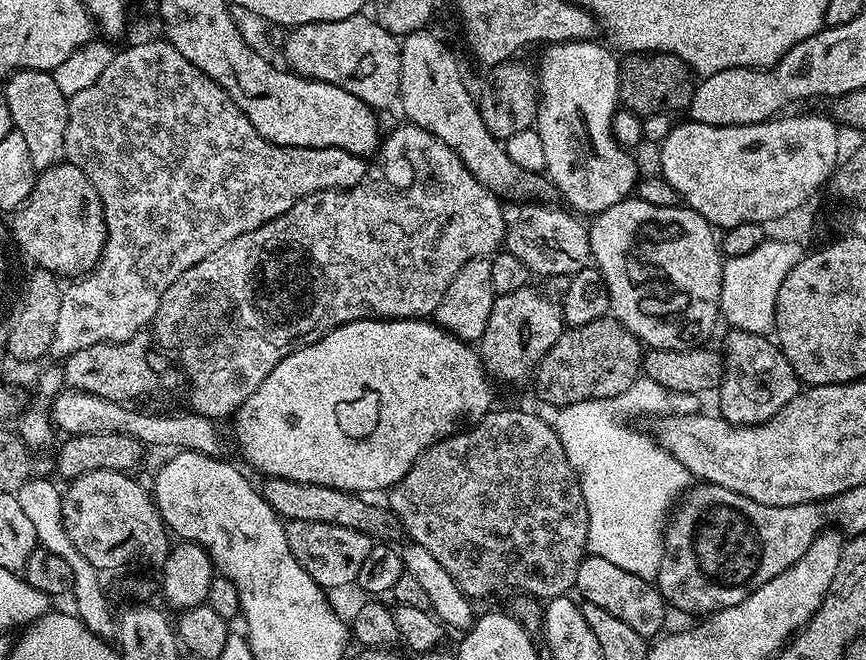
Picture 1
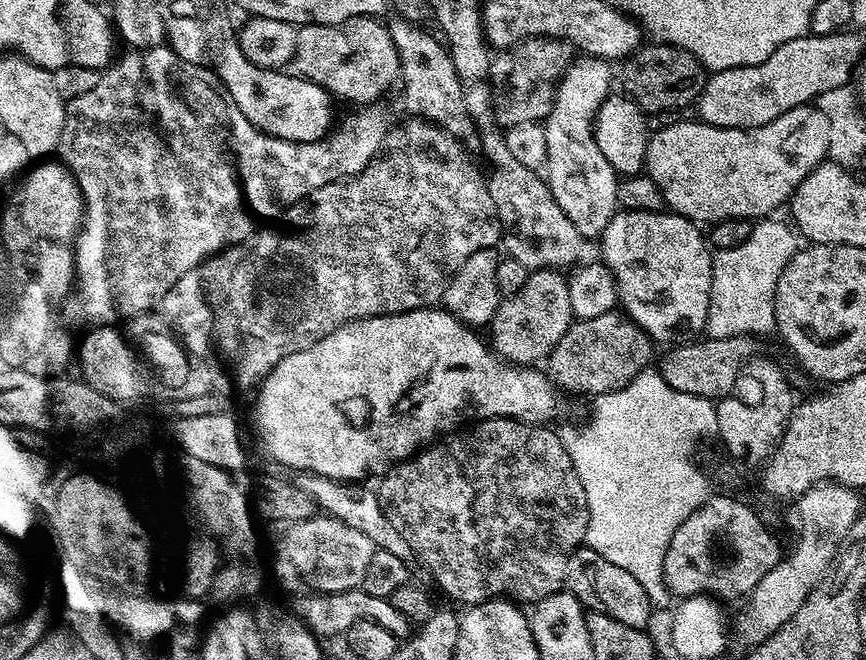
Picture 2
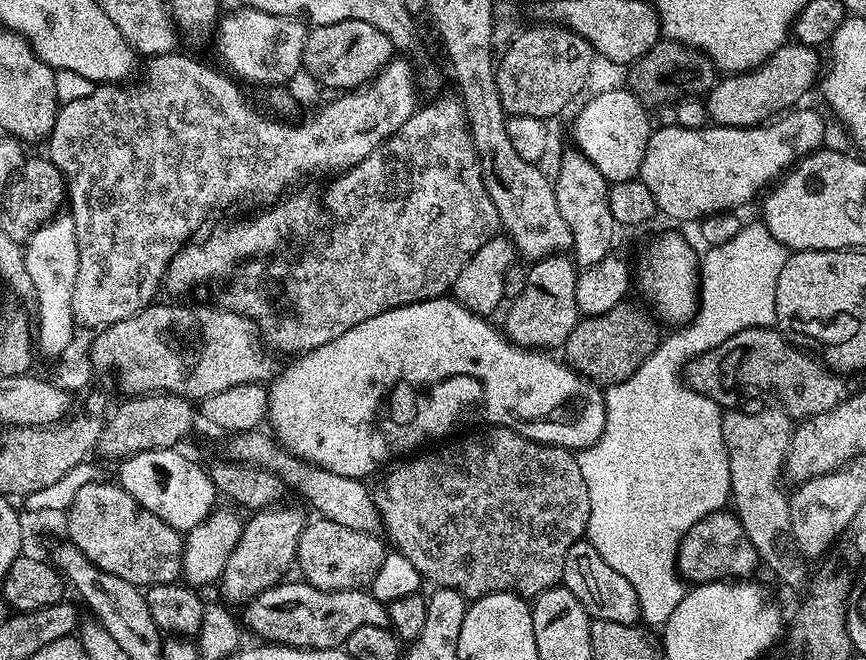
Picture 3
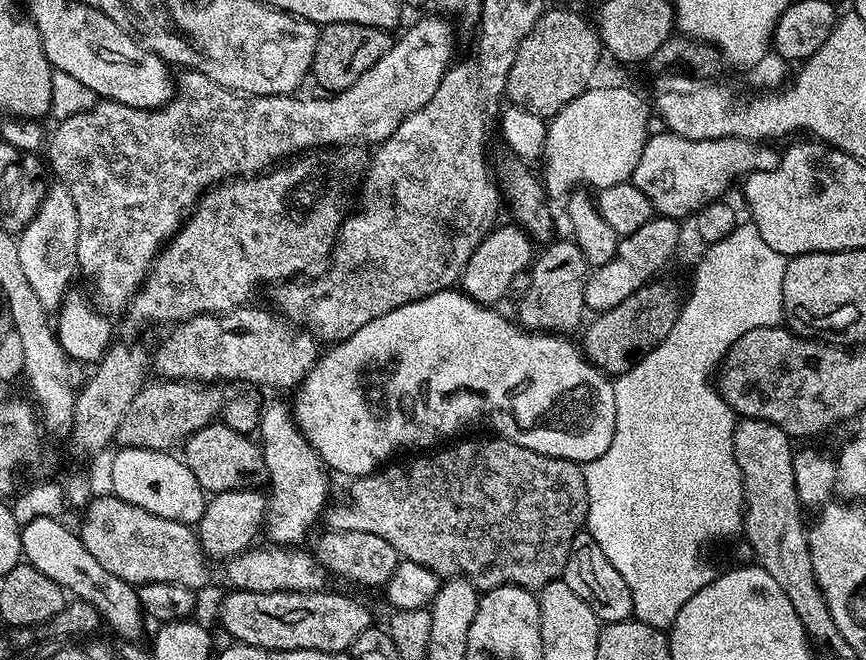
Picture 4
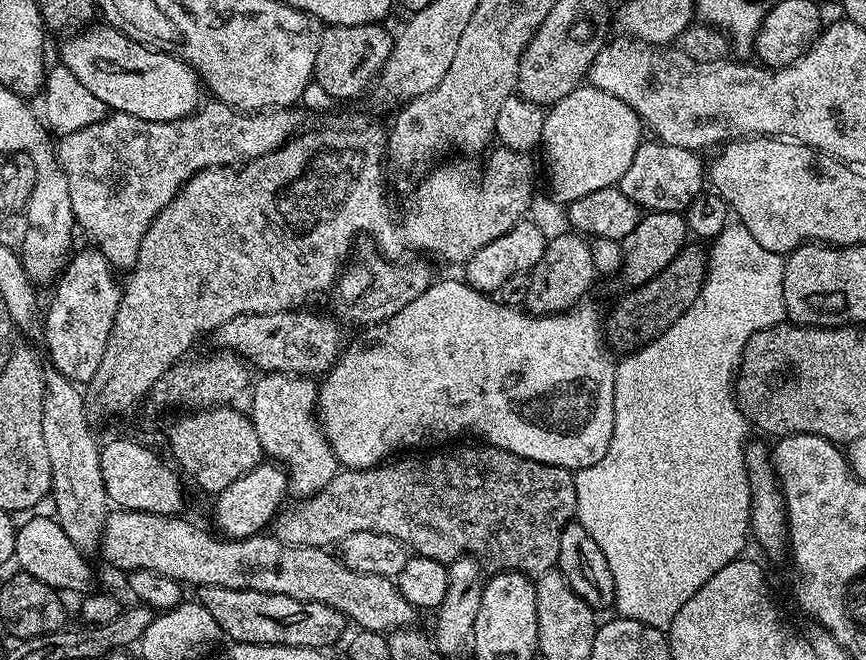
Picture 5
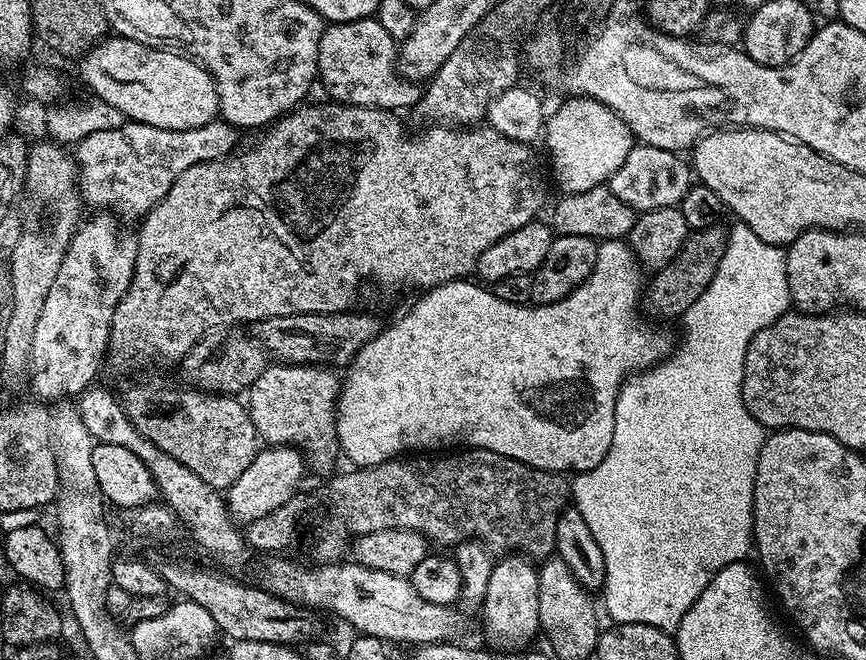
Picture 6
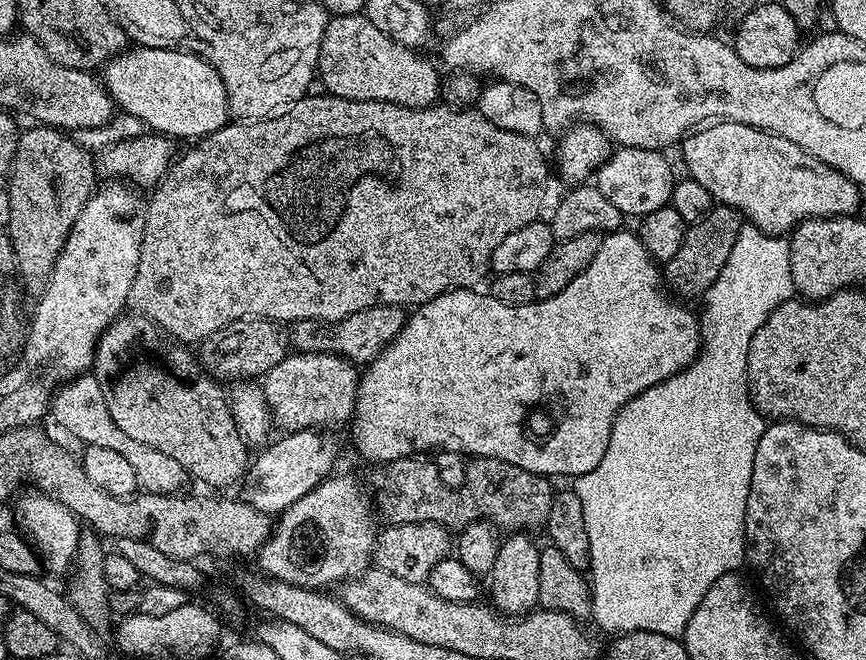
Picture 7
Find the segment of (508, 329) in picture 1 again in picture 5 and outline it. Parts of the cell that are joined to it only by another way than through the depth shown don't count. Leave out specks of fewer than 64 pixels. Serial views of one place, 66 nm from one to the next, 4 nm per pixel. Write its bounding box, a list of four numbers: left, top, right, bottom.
[523,230,598,316]

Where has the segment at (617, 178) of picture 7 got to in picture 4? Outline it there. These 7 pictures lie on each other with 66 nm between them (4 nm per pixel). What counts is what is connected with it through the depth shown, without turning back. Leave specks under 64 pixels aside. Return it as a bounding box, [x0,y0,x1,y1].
[630,130,778,218]

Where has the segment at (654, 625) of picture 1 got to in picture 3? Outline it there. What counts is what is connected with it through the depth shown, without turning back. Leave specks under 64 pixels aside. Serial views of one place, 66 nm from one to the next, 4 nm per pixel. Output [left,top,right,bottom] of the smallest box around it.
[563,538,640,624]

